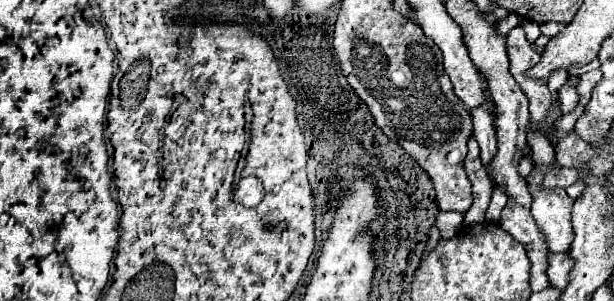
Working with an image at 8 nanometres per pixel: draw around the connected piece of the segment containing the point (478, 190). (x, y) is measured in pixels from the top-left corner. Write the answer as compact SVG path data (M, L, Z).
M474 137L468 141L468 155L466 155L464 167L466 167L468 179L472 183L472 195L474 195L474 203L468 209L468 213L464 217L464 223L466 225L482 223L482 221L486 221L484 213L488 209L494 187L492 187L492 181L490 181L486 169L480 163L480 149L478 149L478 143L474 141Z

